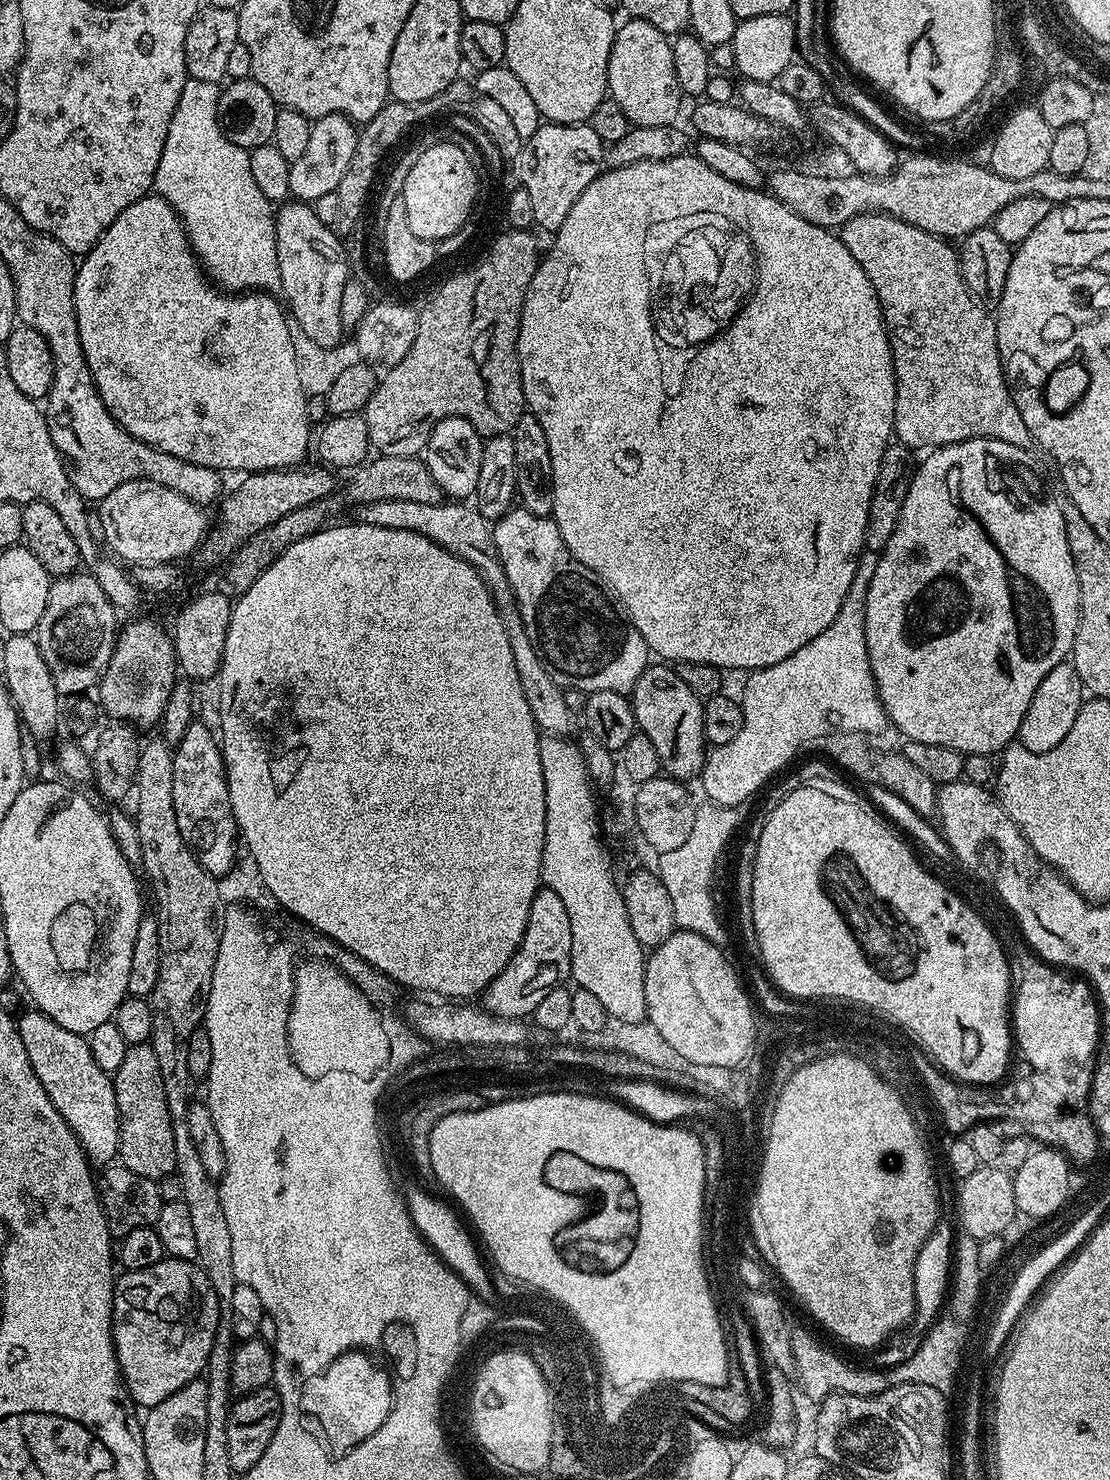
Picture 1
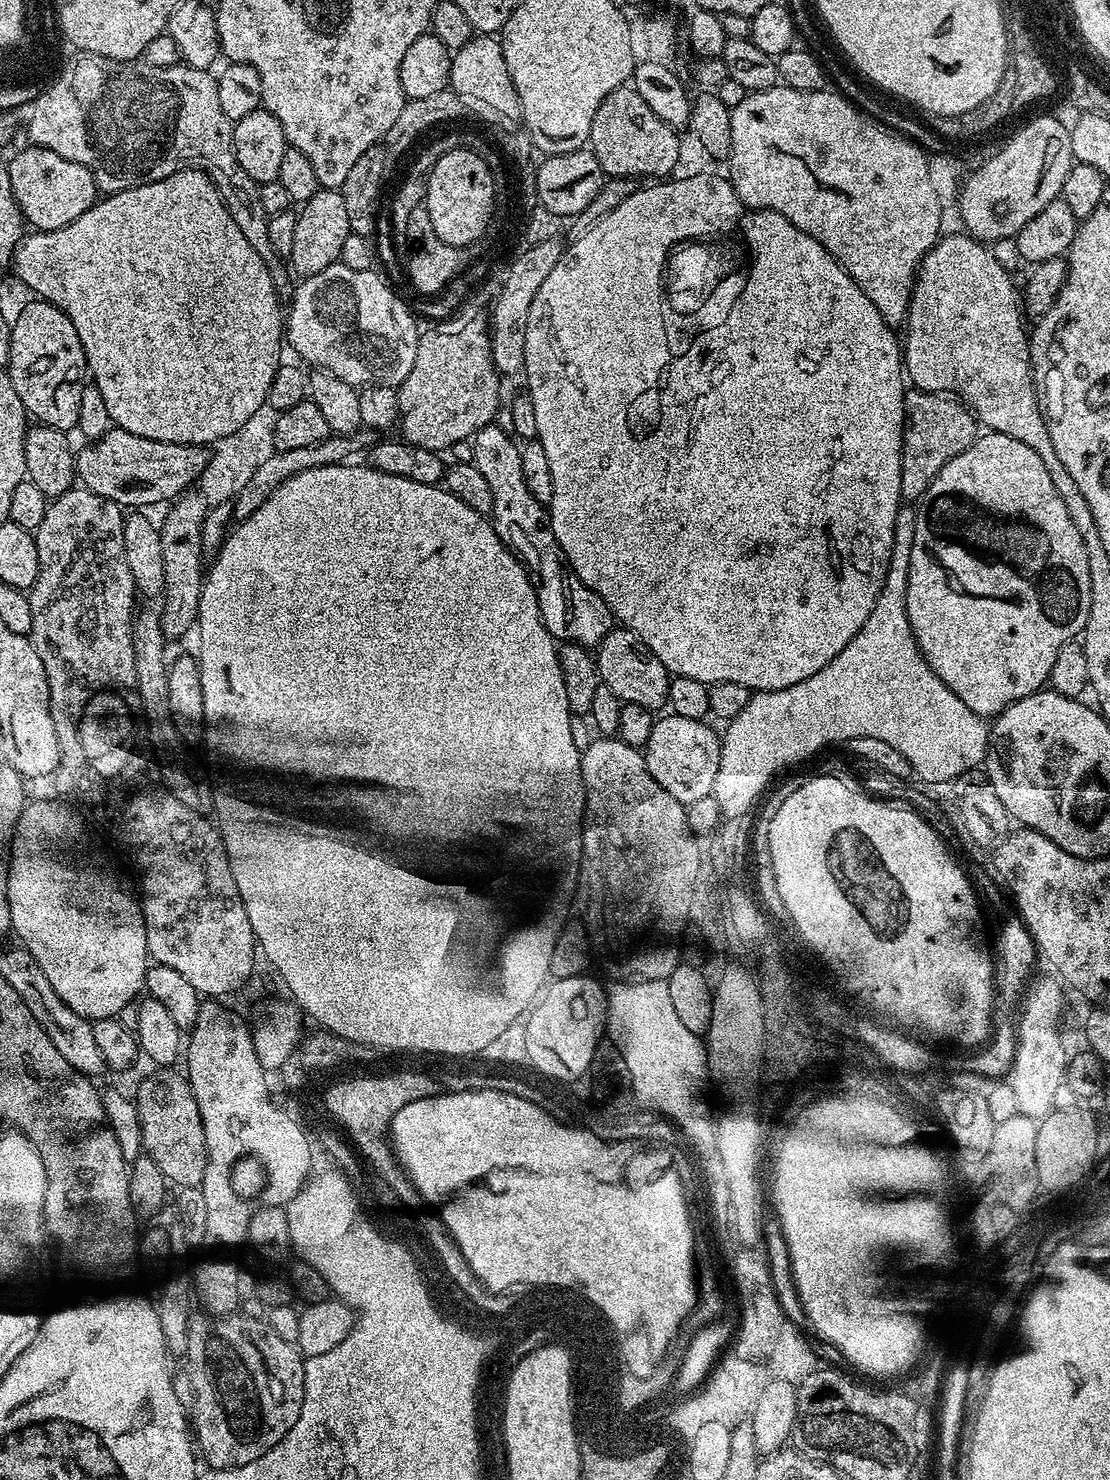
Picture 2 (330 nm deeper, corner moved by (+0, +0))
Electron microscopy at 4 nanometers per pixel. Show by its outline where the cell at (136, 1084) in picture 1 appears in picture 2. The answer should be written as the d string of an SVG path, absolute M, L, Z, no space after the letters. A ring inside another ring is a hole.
M152 1070L148 1077L134 1091L138 1118L142 1126L142 1142L144 1152L158 1162L158 1170L167 1178L169 1185L181 1188L199 1188L206 1178L208 1151L206 1150L206 1130L202 1126L202 1114L198 1110L198 1102L194 1098L194 1090L188 1085L187 1075L180 1076L176 1070Z

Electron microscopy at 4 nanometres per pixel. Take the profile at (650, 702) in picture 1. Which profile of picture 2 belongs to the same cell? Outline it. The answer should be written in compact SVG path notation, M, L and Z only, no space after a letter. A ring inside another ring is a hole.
M614 626L594 652L596 668L603 687L614 690L620 701L634 706L646 706L653 710L662 709L668 702L670 674L654 658L654 654L626 627Z

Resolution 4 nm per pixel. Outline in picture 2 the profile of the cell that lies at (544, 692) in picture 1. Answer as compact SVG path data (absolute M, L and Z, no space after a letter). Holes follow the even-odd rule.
M596 738L589 748L585 747L580 754L580 769L582 770L582 782L584 783L584 830L581 832L582 846L580 847L580 862L578 865L578 900L584 903L583 927L602 955L608 959L612 968L621 972L621 977L635 978L637 980L667 980L668 976L681 963L682 948L679 943L668 944L672 939L679 937L689 927L689 905L693 891L700 881L701 875L701 841L690 830L690 822L685 805L678 802L671 794L666 794L658 782L650 774L650 770L644 761L641 749L622 742L619 738Z

